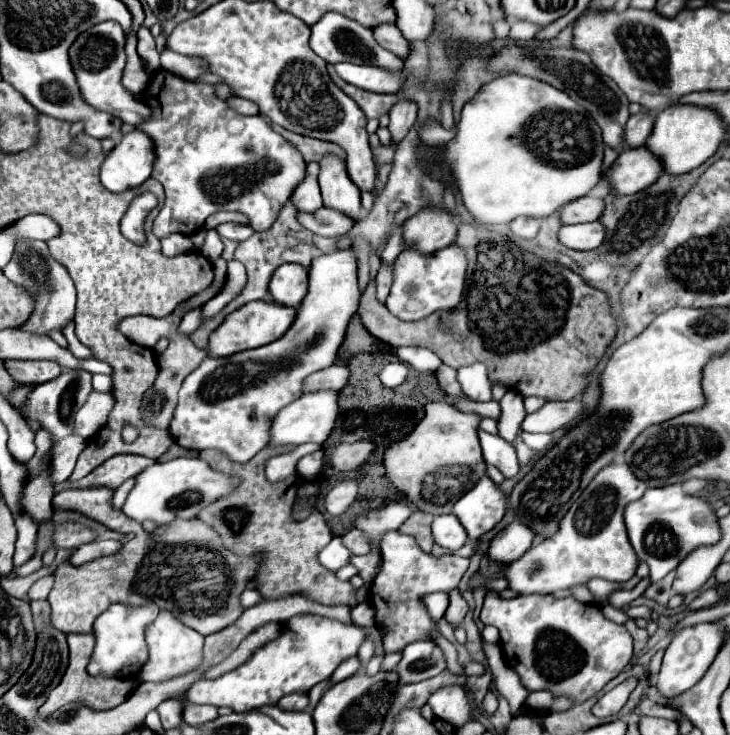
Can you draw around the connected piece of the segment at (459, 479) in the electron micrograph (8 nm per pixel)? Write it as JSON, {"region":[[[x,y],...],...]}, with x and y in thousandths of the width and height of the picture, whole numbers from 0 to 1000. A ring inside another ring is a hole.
{"region":[[[610,546],[585,551],[585,562],[568,581],[568,589],[527,614],[530,652],[577,695],[593,701],[618,698],[623,682],[664,646],[664,627],[653,595],[656,573],[659,565],[634,562]]]}

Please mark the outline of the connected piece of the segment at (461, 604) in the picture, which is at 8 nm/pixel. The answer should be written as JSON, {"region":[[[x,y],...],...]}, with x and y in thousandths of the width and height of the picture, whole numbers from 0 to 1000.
{"region":[[[621,801],[618,807],[615,807],[615,826],[612,826],[612,831],[610,831],[610,842],[615,845],[615,850],[618,853],[629,853],[632,848],[634,848],[634,839],[637,839],[637,834],[640,834],[640,820],[637,820],[637,815],[632,812],[632,807],[629,807],[629,801]]]}

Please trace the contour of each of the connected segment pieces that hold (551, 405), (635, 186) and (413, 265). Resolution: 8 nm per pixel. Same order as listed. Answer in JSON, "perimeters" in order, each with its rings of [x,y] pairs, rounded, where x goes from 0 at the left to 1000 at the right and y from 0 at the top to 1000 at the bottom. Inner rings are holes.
{"perimeters":[[[[793,540],[779,546],[752,546],[738,559],[719,567],[714,584],[722,589],[758,589],[782,584],[799,567],[801,551]]],[[[870,200],[856,203],[848,211],[829,244],[837,252],[837,263],[862,265],[886,257],[892,249],[897,249],[908,230],[911,227],[903,211],[897,211],[886,200]]],[[[623,331],[588,347],[566,336],[558,336],[541,352],[541,382],[527,415],[549,437],[571,437],[577,431],[588,431],[596,423],[623,420],[632,410],[637,366],[640,366],[640,347]]]]}

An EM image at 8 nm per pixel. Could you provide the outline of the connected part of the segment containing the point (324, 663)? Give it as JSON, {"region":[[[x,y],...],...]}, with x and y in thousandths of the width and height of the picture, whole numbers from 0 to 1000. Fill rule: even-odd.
{"region":[[[404,839],[404,845],[393,845],[385,850],[385,867],[366,875],[349,891],[325,907],[316,916],[308,916],[300,924],[273,924],[259,940],[259,956],[284,956],[295,962],[314,962],[322,970],[355,965],[360,959],[377,959],[393,943],[418,943],[437,927],[453,921],[462,905],[489,891],[492,878],[500,869],[500,859],[508,864],[514,875],[514,888],[525,888],[522,869],[516,853],[489,853],[489,850],[464,850],[464,845],[448,845],[442,839]]]}

